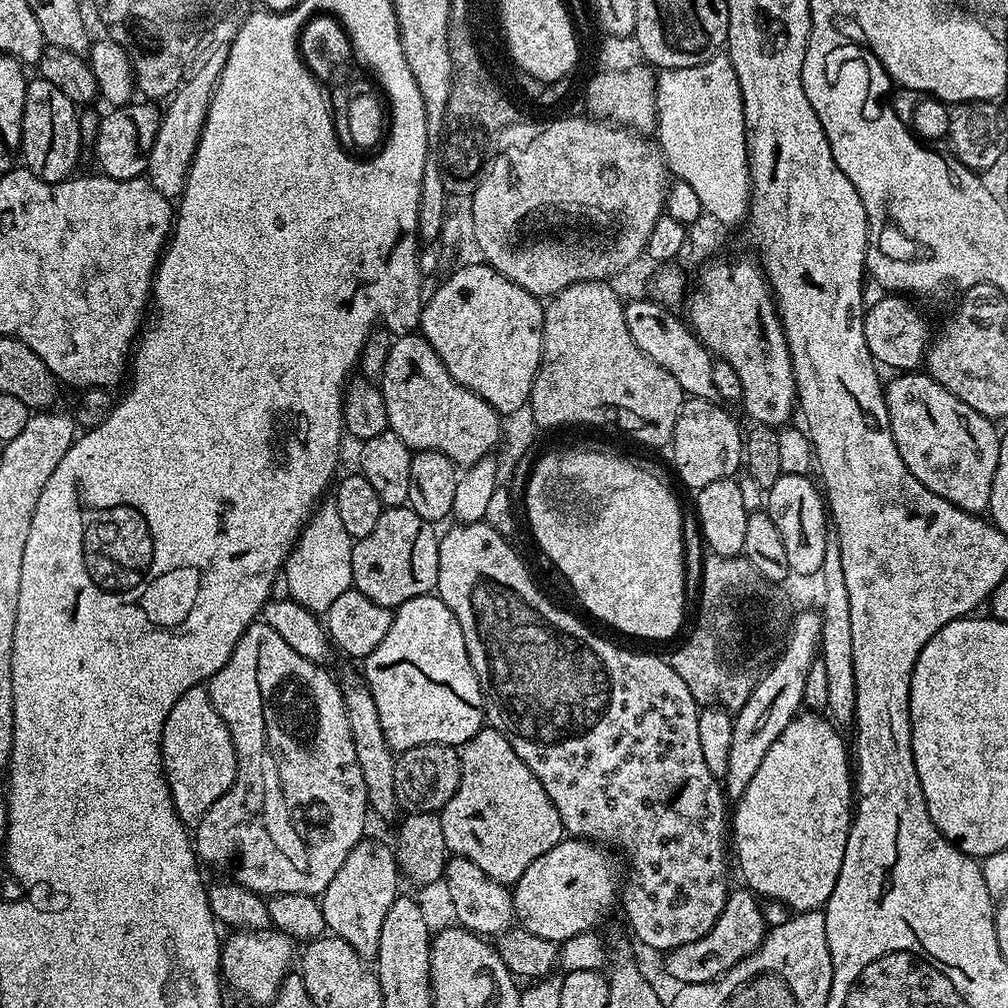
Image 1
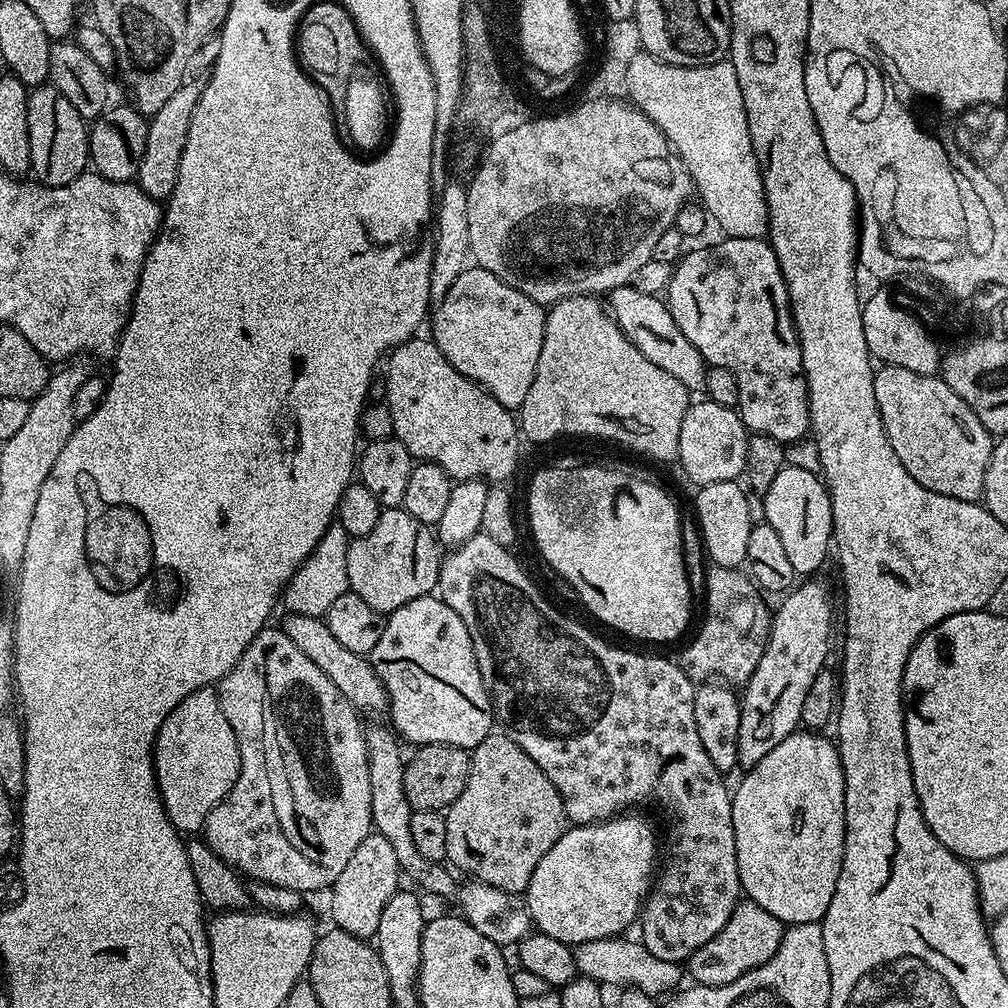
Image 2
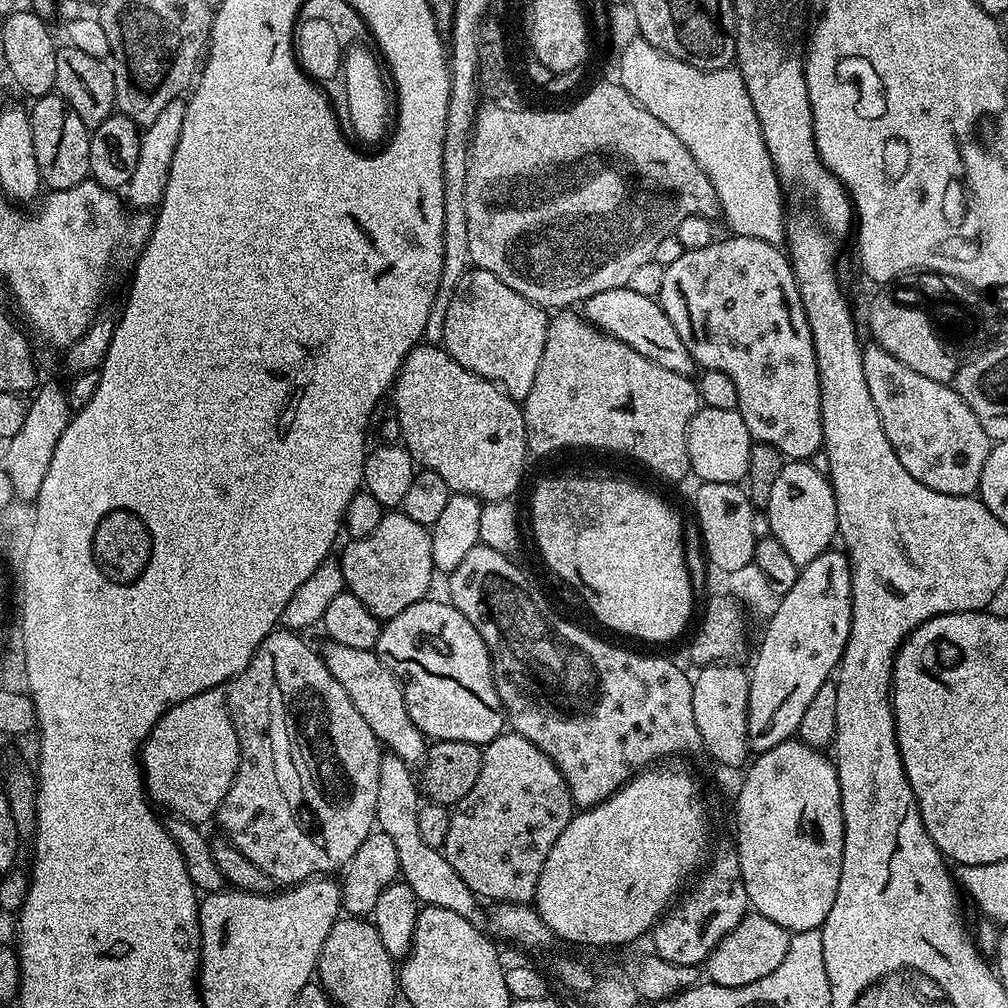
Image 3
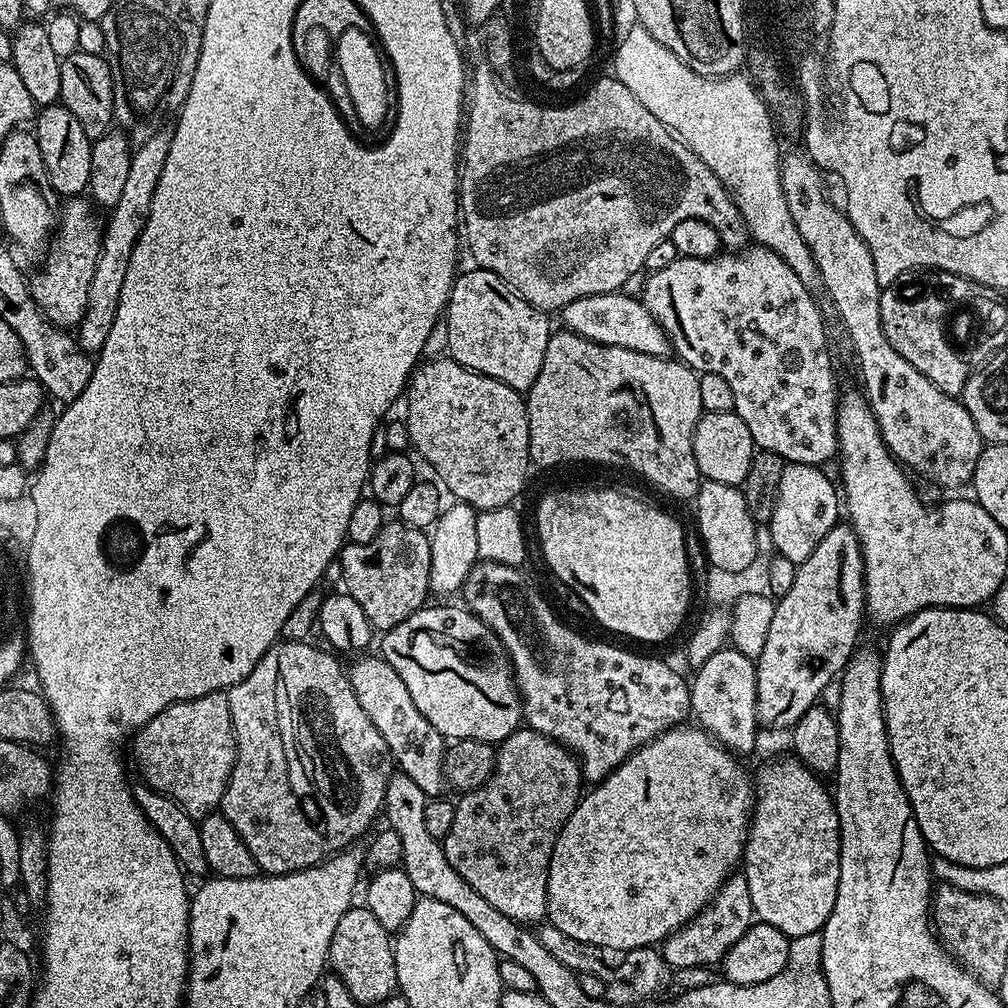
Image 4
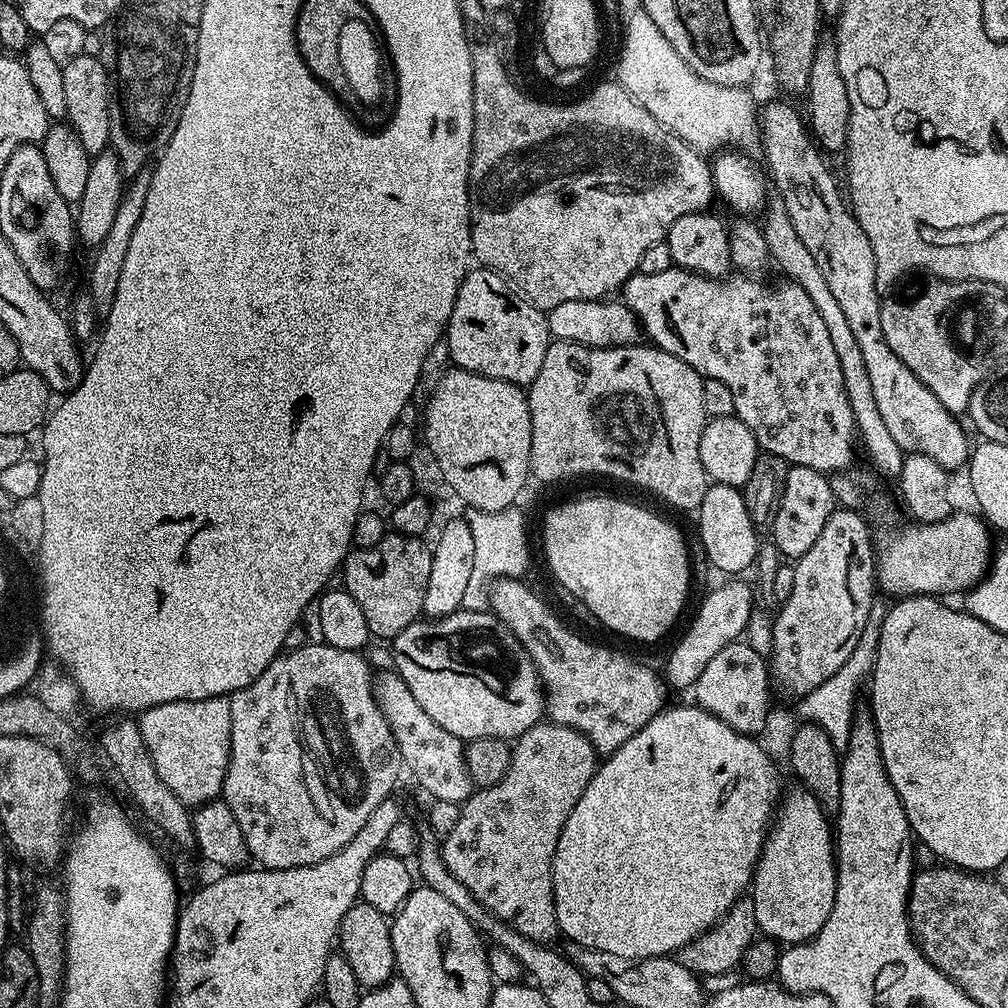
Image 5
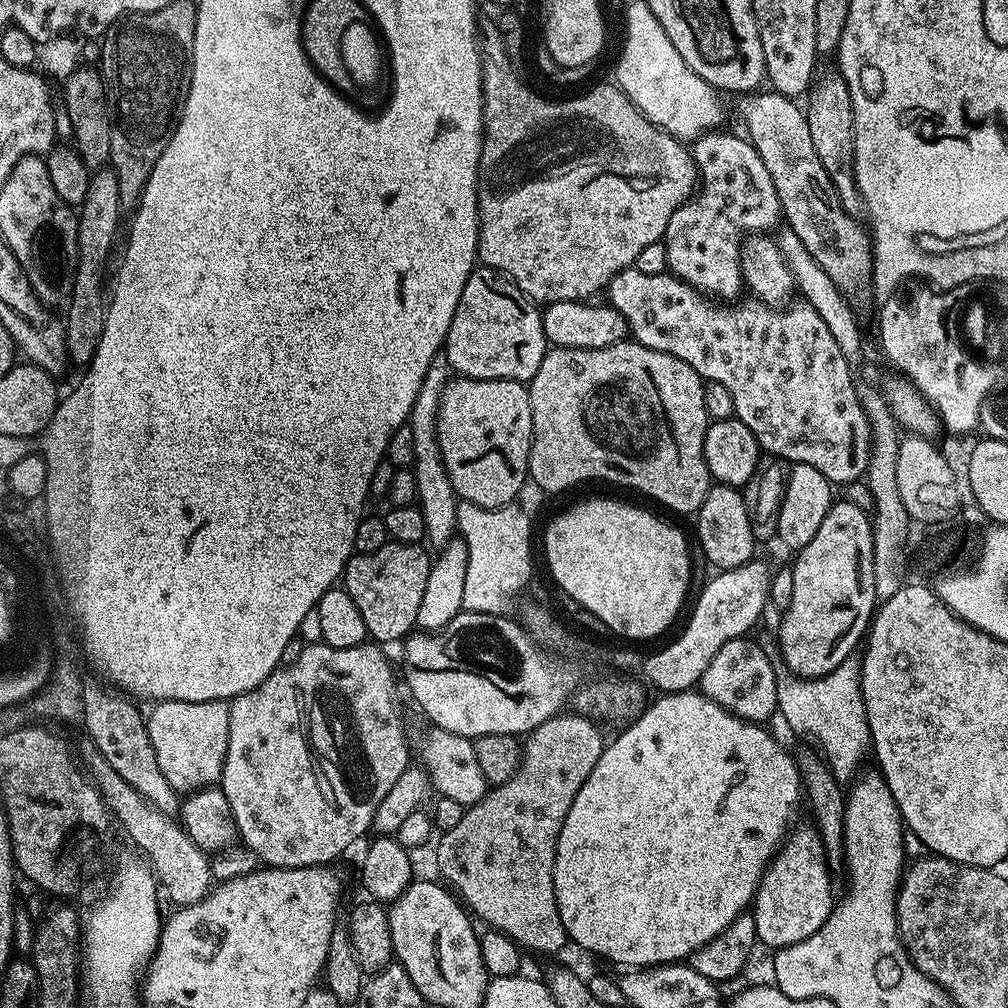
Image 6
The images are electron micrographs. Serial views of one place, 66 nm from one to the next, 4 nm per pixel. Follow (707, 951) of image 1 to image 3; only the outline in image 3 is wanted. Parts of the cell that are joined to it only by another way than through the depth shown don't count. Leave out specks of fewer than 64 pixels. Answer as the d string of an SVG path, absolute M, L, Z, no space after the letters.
M750 912L747 916L744 916L742 922L738 924L714 948L707 960L704 963L704 972L711 980L709 980L715 987L719 988L741 988L744 985L749 985L750 982L760 981L768 974L772 974L774 970L782 964L784 958L786 958L786 952L789 949L791 933L785 930L776 922L771 922L764 915L757 912Z

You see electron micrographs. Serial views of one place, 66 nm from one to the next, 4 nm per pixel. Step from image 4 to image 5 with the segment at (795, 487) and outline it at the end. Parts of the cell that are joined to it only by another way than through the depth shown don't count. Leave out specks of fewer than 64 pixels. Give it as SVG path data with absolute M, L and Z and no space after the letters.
M806 466L789 467L785 476L784 488L781 490L779 503L776 505L776 516L770 527L770 540L776 544L781 557L799 558L814 546L818 534L822 534L822 526L826 526L826 518L834 511L829 477L818 470L810 470Z

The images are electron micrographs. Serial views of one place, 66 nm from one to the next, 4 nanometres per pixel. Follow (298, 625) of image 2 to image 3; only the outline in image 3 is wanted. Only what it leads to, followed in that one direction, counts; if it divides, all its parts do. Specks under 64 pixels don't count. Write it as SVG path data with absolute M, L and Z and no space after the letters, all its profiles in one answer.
M329 640L324 644L320 653L327 669L349 694L350 700L358 709L358 714L369 723L381 745L410 766L423 763L427 756L428 740L409 718L409 712L405 709L404 689L399 677L393 675L371 649L355 650L352 646L343 646L342 643Z

